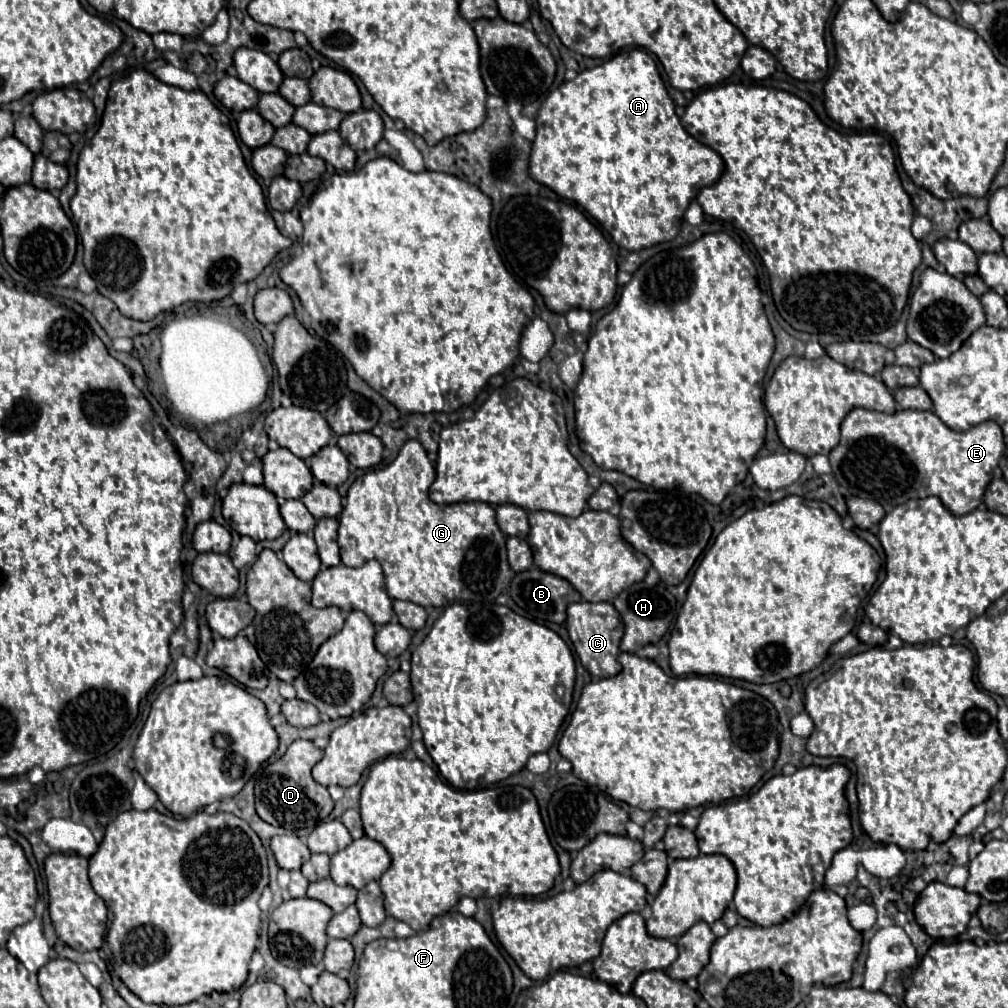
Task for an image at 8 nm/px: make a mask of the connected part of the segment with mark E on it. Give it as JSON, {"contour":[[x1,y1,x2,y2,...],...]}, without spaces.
{"contour":[[852,409,840,427,842,439,836,449,830,451,830,465,838,485,852,495,872,497,886,509,916,497,924,499,934,495,952,515,966,515,982,503,992,471,1004,453,1004,435,994,421,984,421,968,431,952,431,932,411,896,411,894,415,886,415,866,409]]}

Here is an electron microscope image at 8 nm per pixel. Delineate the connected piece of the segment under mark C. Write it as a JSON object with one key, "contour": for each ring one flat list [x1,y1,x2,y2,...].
{"contour":[[572,603,568,605,568,619,566,619,566,629,570,635,570,641,576,649,576,655,582,663,582,667,592,675,592,677,614,677,620,673,620,641,624,635,624,625,620,621,620,613,614,609,612,603]]}

